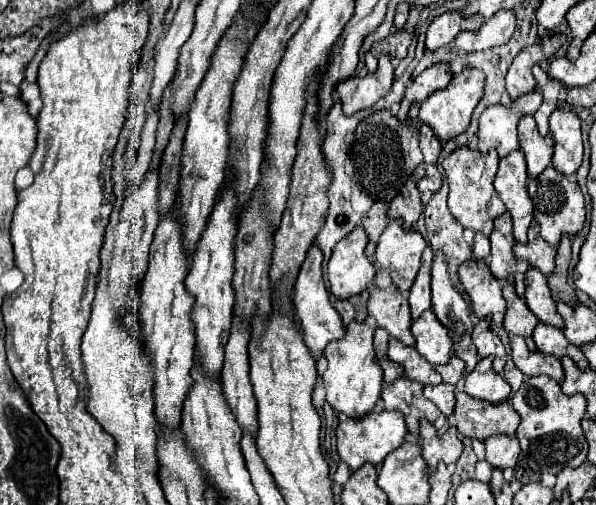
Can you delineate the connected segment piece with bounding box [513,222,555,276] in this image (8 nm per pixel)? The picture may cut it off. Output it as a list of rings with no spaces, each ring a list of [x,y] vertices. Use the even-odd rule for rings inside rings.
[[[533,222],[529,228],[529,242],[515,244],[513,252],[517,260],[527,260],[533,268],[539,268],[545,276],[549,276],[555,270],[555,248],[541,238],[537,222]]]

